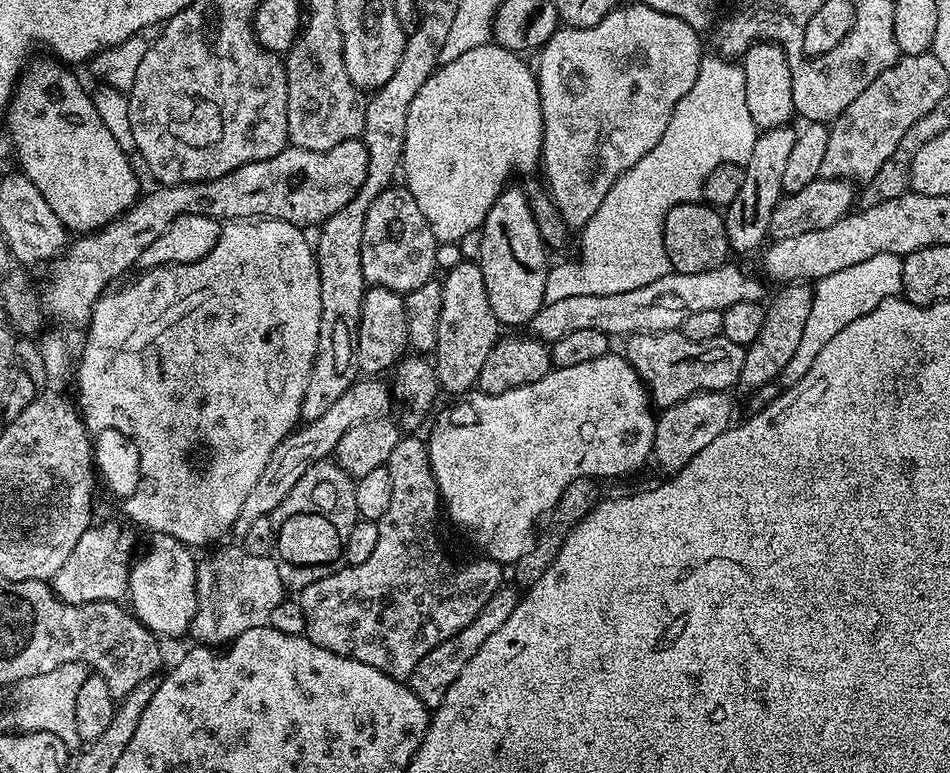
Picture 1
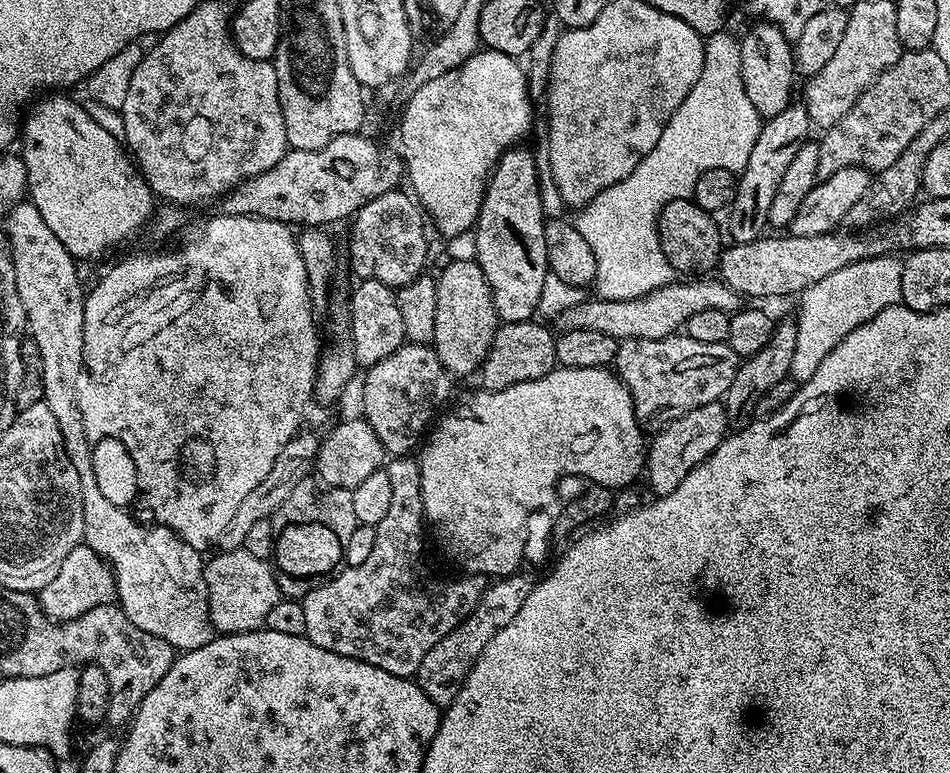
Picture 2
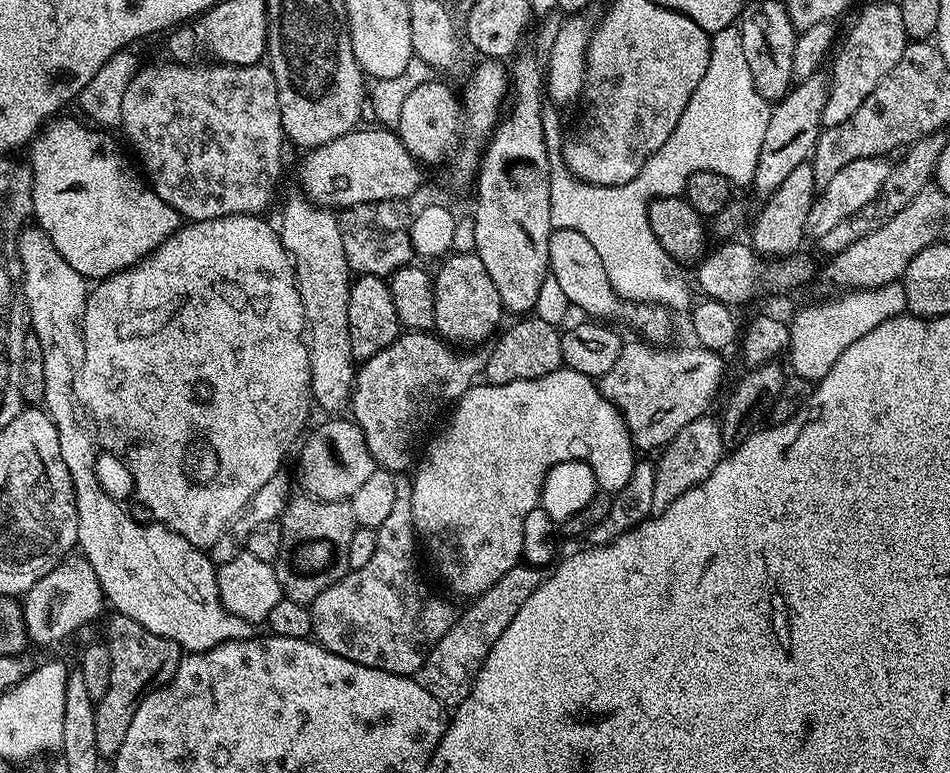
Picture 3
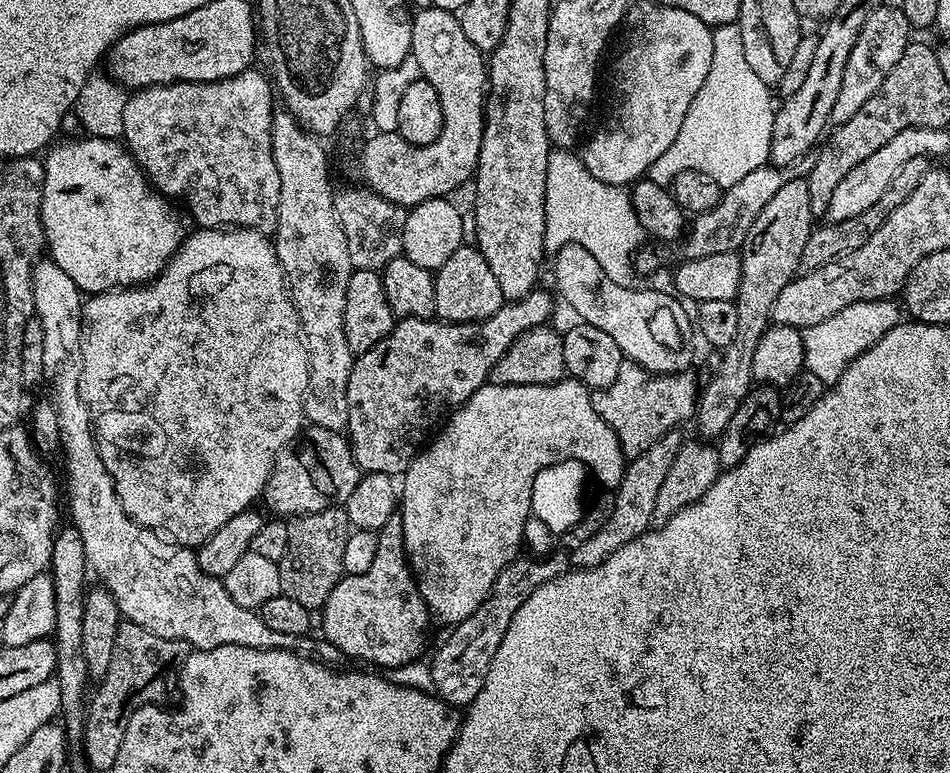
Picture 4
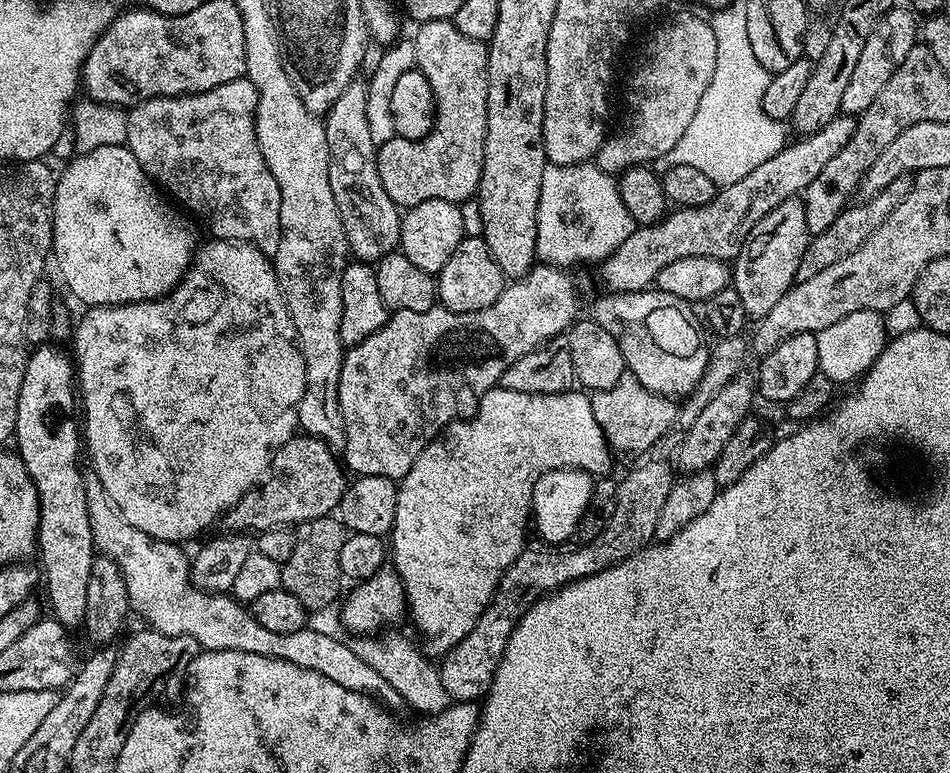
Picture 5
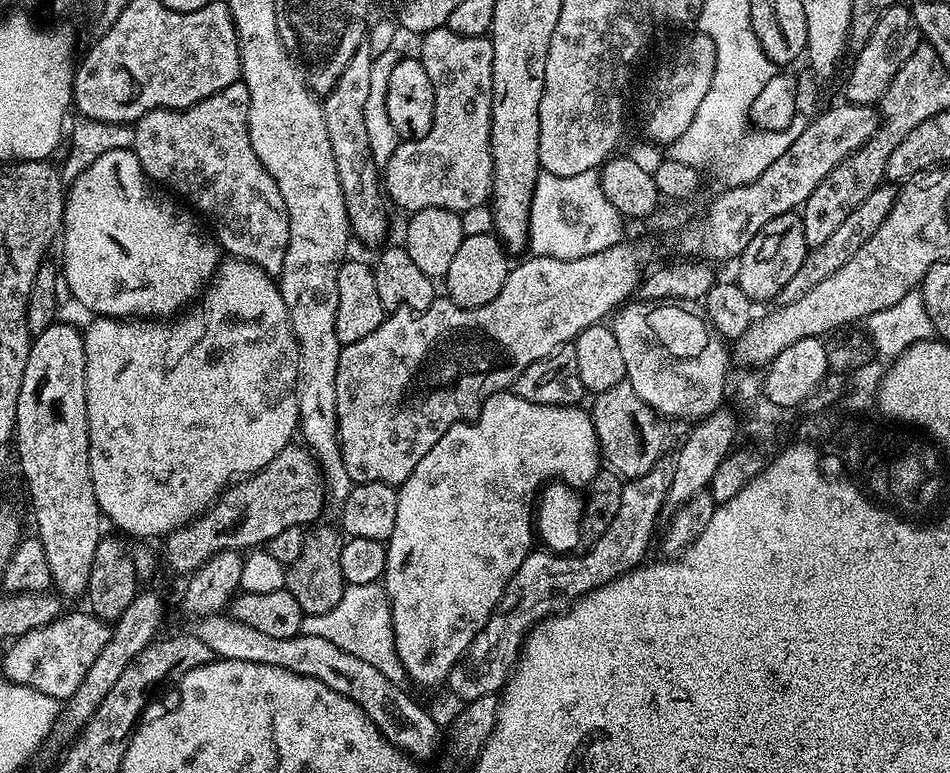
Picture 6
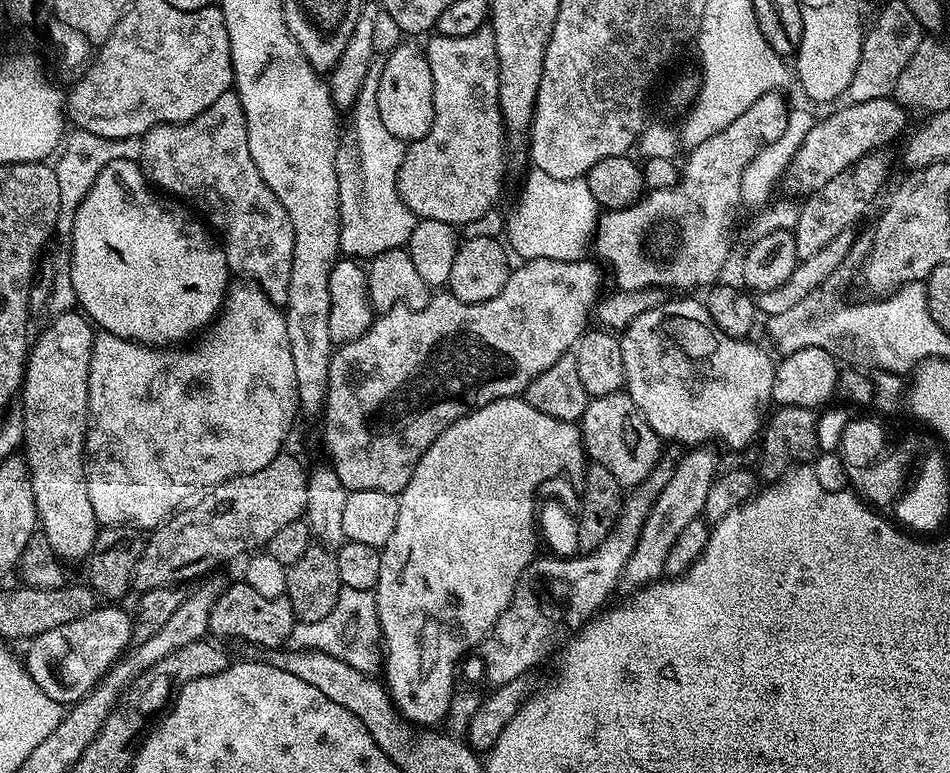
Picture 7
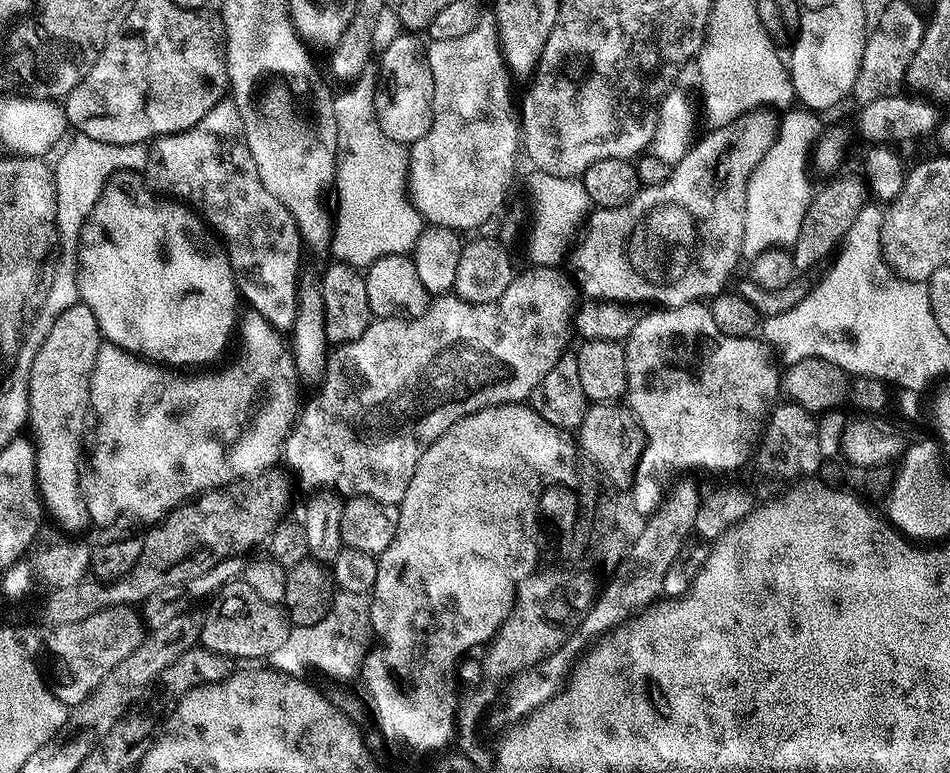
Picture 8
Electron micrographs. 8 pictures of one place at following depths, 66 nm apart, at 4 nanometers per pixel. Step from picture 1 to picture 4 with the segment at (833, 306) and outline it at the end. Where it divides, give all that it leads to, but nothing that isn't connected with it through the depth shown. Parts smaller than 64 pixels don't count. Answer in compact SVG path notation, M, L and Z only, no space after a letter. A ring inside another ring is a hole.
M892 298L860 300L857 304L838 310L838 314L803 329L805 369L816 374L825 386L835 384L853 360L868 348L873 348L895 324L901 323L902 316L896 302Z

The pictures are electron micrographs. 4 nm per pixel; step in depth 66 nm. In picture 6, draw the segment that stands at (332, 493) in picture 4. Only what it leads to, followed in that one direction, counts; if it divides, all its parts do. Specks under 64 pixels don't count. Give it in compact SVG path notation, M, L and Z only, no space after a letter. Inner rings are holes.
M293 442L282 449L261 472L253 472L251 476L237 479L212 501L205 512L163 537L164 564L172 572L191 574L197 572L210 557L219 552L259 549L267 545L268 540L274 538L274 534L279 534L281 530L286 530L290 526L315 525L319 521L316 519L319 518L320 511L324 508L324 500L326 501L324 476L320 473L316 457L308 451L307 447Z

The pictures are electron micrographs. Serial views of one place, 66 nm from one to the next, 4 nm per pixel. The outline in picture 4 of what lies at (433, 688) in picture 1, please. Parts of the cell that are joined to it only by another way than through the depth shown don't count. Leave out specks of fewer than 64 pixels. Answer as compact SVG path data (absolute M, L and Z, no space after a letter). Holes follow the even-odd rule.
M524 554L504 567L502 574L498 574L492 594L486 597L482 606L478 606L478 610L474 610L474 614L470 614L470 618L449 631L452 633L441 642L440 649L432 658L430 657L435 695L453 706L467 706L474 702L474 698L478 698L478 690L482 690L486 670L490 670L494 653L498 646L502 646L506 630L510 630L510 618L518 614L518 606L522 606L522 602L526 602L526 598L530 598L530 594L534 594L538 586L550 582L561 568L556 554L547 558L533 558Z

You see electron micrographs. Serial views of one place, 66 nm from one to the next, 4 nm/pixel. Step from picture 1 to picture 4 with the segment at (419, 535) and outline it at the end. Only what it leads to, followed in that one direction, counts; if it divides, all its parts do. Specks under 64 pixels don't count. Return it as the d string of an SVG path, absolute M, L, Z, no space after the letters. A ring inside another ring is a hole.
M392 516L376 537L378 554L374 566L370 566L366 574L341 576L334 590L330 590L330 598L326 598L324 607L319 609L318 628L324 631L321 632L323 639L330 641L343 657L353 656L356 660L365 660L368 663L365 665L391 670L424 656L430 613L408 563L400 516Z

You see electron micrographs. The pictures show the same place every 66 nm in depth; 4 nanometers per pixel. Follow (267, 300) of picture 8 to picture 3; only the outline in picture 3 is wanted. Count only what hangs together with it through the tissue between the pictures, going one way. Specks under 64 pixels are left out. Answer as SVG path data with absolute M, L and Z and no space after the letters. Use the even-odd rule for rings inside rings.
M219 62L167 63L139 69L123 95L119 122L154 194L188 222L264 214L280 180L280 163L286 145L271 68L264 62L250 66Z

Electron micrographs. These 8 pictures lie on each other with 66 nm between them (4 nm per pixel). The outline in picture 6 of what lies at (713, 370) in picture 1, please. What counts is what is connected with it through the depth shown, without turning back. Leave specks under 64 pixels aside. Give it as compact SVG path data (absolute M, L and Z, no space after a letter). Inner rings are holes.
M628 383L614 386L605 392L595 393L596 400L590 407L590 415L594 422L594 434L600 447L603 463L611 471L625 481L638 478L648 472L649 466L661 459L660 444L652 440L656 436L656 423L658 417Z

